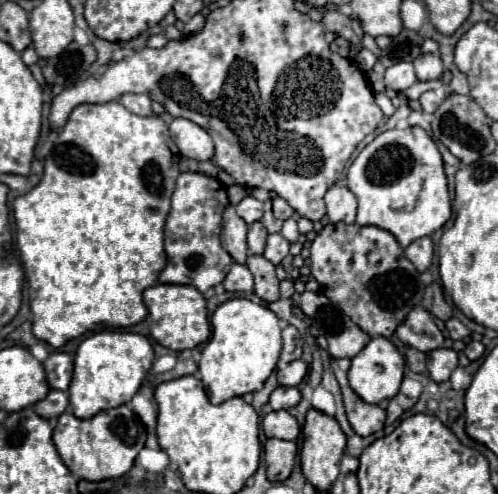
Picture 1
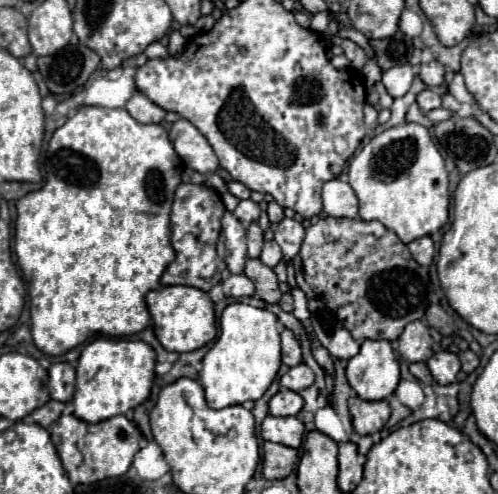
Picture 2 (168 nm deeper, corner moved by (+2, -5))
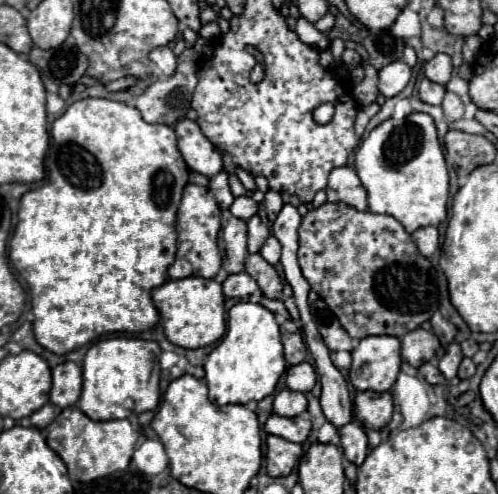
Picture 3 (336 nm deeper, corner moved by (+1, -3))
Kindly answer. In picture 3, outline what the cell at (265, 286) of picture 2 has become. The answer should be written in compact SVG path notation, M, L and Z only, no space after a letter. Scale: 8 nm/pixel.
M259 253L249 255L245 261L245 271L259 283L261 291L269 299L281 299L283 283L273 265L269 265Z

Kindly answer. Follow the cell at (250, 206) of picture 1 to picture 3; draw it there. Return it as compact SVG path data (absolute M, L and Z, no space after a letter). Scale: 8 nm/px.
M241 195L241 197L235 197L235 201L233 201L233 205L229 207L229 211L231 211L235 217L247 221L247 219L251 219L251 217L257 213L257 203L255 203L249 195Z

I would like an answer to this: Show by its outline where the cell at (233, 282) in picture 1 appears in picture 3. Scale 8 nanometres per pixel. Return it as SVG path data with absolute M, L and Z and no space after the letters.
M245 271L243 273L237 273L237 275L229 275L223 281L223 293L227 297L233 297L233 299L247 299L257 289L259 289L257 281L249 273L245 273Z

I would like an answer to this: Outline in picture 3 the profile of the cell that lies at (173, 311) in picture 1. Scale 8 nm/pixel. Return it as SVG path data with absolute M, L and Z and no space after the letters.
M185 277L171 279L161 287L153 289L153 303L161 313L161 323L165 335L171 343L185 349L199 349L213 345L225 333L225 307L223 307L223 289L215 279L203 277Z

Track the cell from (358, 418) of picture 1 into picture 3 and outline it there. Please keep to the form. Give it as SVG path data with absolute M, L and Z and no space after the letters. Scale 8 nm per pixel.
M361 391L355 397L355 419L367 429L383 429L393 415L393 397L389 391Z

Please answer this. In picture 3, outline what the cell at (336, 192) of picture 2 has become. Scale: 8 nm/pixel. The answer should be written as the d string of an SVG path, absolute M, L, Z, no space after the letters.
M351 165L333 169L325 191L327 191L327 201L331 201L331 203L345 201L347 205L351 205L359 211L367 211L367 191L361 185L361 181Z

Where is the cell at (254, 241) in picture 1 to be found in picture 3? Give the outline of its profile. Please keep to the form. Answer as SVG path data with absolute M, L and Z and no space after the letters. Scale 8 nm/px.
M255 215L255 217L251 217L251 219L247 221L247 229L248 251L249 253L259 253L259 249L263 247L265 239L267 239L271 233L269 233L267 225L263 225L263 223L259 221L259 217L257 217L257 215Z

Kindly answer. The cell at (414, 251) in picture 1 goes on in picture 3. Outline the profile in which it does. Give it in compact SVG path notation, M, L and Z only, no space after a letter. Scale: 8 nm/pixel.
M421 227L415 233L411 233L411 237L417 243L421 255L425 255L425 257L431 257L437 251L437 247L439 247L437 227Z

